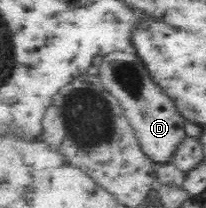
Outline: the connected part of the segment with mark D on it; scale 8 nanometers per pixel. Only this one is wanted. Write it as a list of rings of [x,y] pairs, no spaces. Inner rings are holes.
[[[131,51],[101,59],[96,69],[103,88],[119,99],[123,113],[127,119],[131,119],[131,127],[135,127],[135,135],[139,135],[143,151],[147,151],[147,155],[151,155],[151,159],[159,161],[161,165],[170,164],[171,155],[176,151],[175,143],[183,139],[187,134],[183,129],[189,127],[183,125],[183,117],[177,113],[171,99],[163,95],[163,91],[159,91],[159,87],[153,83],[144,63]]]

